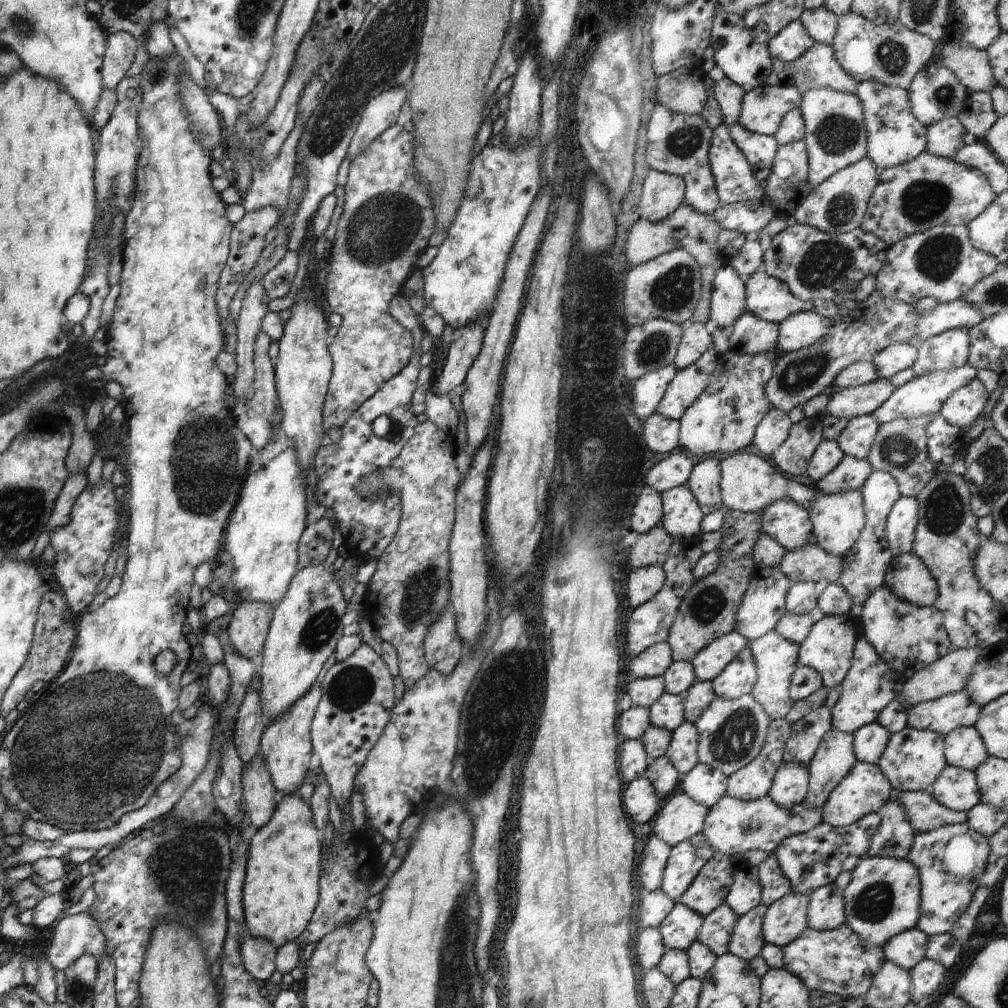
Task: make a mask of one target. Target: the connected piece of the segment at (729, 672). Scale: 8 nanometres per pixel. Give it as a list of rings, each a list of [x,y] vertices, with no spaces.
[[[746,647],[736,660],[730,664],[712,680],[712,688],[717,697],[735,699],[739,696],[750,694],[756,684],[757,672],[754,656],[750,648]]]

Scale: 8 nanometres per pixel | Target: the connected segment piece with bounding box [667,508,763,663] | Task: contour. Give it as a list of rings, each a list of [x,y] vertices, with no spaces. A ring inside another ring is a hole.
[[[724,508],[724,524],[720,532],[722,542],[717,550],[720,564],[716,572],[692,583],[692,588],[684,594],[670,627],[667,643],[671,646],[673,661],[691,663],[698,652],[708,644],[735,631],[736,613],[756,567],[752,551],[756,540],[763,533],[761,513],[745,513]]]

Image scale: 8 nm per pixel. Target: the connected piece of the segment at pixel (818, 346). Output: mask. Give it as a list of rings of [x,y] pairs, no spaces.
[[[876,290],[864,302],[856,302],[856,300],[843,301],[837,305],[838,314],[830,319],[830,326],[828,326],[826,334],[816,344],[793,353],[779,353],[772,376],[765,386],[766,398],[768,398],[768,404],[770,404],[771,408],[790,412],[794,407],[800,404],[804,405],[813,396],[831,391],[834,378],[848,364],[856,361],[873,361],[874,356],[880,350],[890,346],[890,344],[908,343],[908,340],[912,340],[912,338],[918,338],[923,341],[928,337],[936,336],[949,330],[969,330],[969,328],[980,324],[980,321],[984,320],[984,316],[976,310],[976,306],[964,299],[954,300],[954,302],[948,302],[948,304],[937,303],[936,308],[930,314],[924,314],[924,316],[916,314],[914,305],[910,306],[910,304],[905,302],[886,298]]]

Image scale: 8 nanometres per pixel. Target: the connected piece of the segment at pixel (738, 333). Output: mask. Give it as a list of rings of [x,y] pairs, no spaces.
[[[744,312],[731,328],[729,343],[734,352],[758,356],[778,351],[779,325]]]

